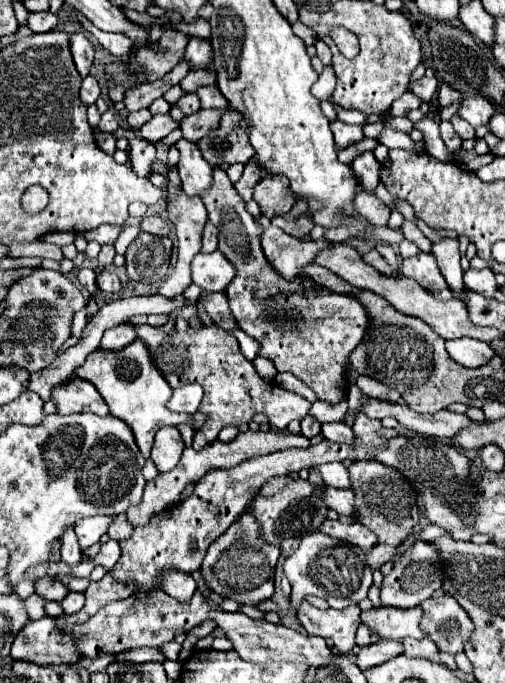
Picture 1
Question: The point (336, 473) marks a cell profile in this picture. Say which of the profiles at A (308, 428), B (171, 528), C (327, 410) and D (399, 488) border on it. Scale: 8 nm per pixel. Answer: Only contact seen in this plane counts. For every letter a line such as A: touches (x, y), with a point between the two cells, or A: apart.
A: apart
B: touches (327, 462)
C: apart
D: touches (349, 477)

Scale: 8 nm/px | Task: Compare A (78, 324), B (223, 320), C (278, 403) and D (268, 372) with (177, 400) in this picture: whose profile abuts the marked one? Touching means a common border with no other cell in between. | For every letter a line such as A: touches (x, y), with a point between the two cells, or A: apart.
A: apart
B: apart
C: touches (195, 383)
D: apart

